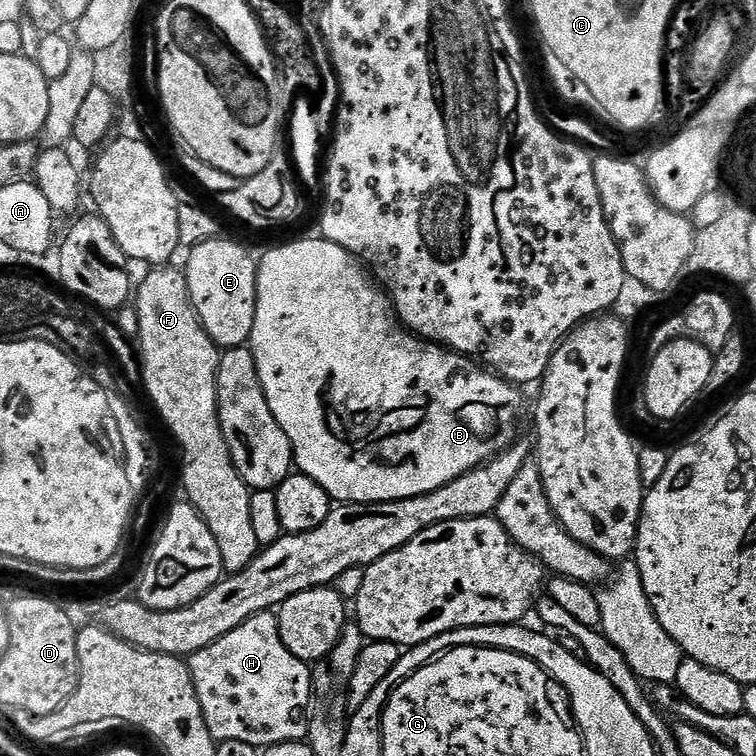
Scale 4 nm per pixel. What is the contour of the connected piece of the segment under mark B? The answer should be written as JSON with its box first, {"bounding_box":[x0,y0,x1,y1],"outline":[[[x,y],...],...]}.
{"bounding_box":[250,238,524,504],"outline":[[[323,238],[315,239],[296,240],[293,244],[270,249],[264,257],[259,257],[256,269],[256,313],[250,347],[258,366],[258,378],[262,382],[266,402],[270,402],[270,410],[274,418],[278,418],[278,426],[286,430],[292,443],[295,467],[303,475],[314,478],[314,482],[318,482],[318,486],[322,486],[322,490],[326,490],[333,501],[340,504],[381,504],[387,500],[405,500],[438,490],[454,482],[454,478],[479,468],[481,464],[512,447],[517,439],[516,423],[524,408],[524,400],[520,397],[521,389],[503,376],[493,374],[475,359],[408,331],[400,323],[387,292],[357,257],[334,242]]]}

